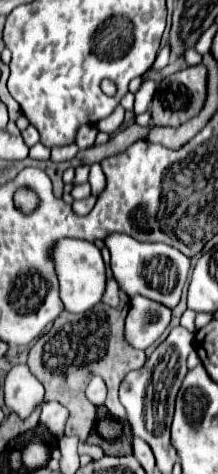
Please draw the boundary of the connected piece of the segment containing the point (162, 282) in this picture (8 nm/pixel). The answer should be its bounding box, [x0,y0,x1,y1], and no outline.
[104,234,190,308]

